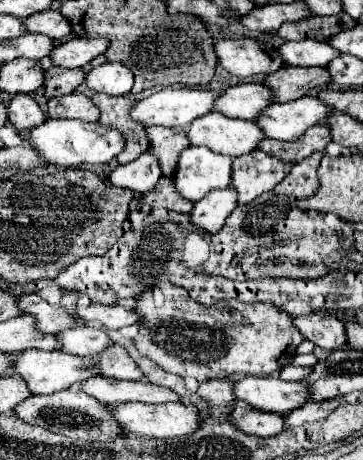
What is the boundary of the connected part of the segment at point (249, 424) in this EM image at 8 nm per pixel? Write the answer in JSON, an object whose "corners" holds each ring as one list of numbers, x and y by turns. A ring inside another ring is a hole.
{"corners":[[240,401,232,409,230,419,240,427,244,433,258,435,258,437,272,437,284,431,284,415,258,411,254,407,248,407,248,403]]}

